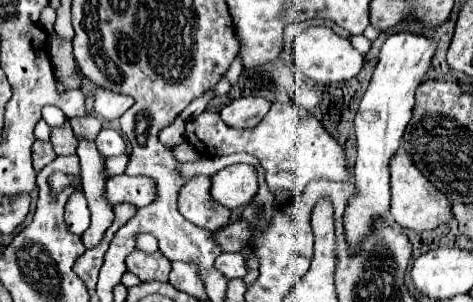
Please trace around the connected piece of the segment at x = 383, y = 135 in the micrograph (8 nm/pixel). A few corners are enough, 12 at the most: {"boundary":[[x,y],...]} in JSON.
{"boundary":[[408,28],[380,50],[354,126],[352,248],[390,210],[390,160],[438,42]]}

